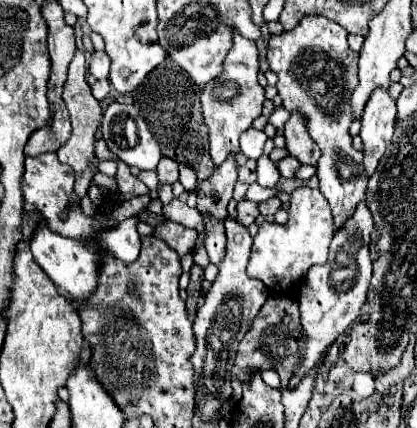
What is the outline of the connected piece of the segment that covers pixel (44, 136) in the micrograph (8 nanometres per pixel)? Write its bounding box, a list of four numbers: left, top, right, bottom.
[25,95,71,157]

